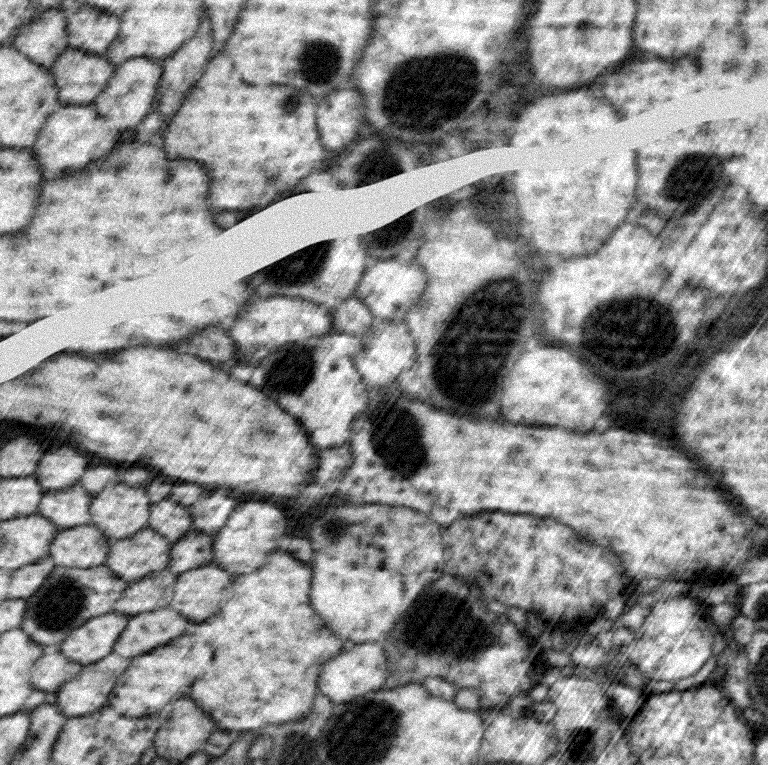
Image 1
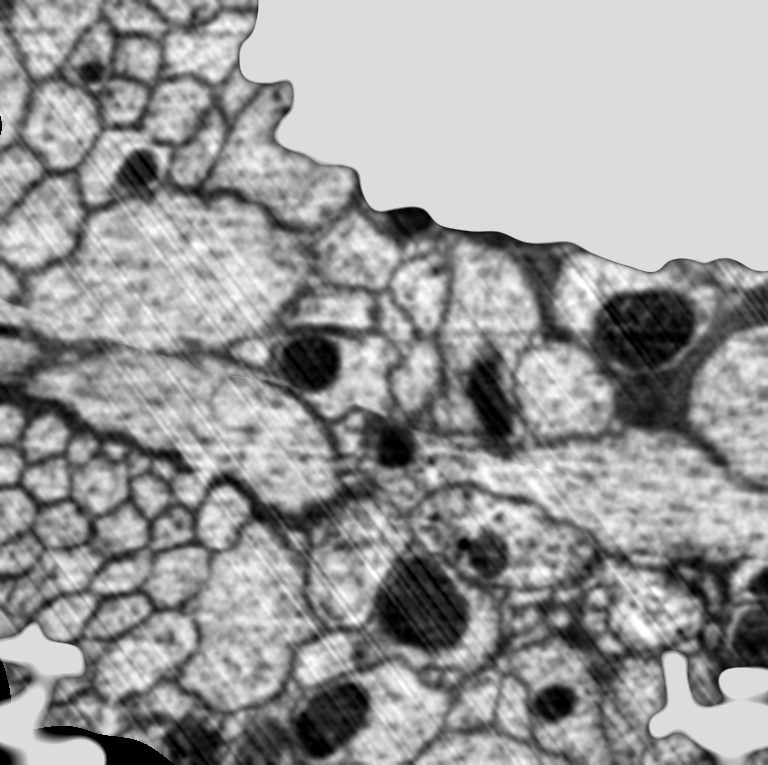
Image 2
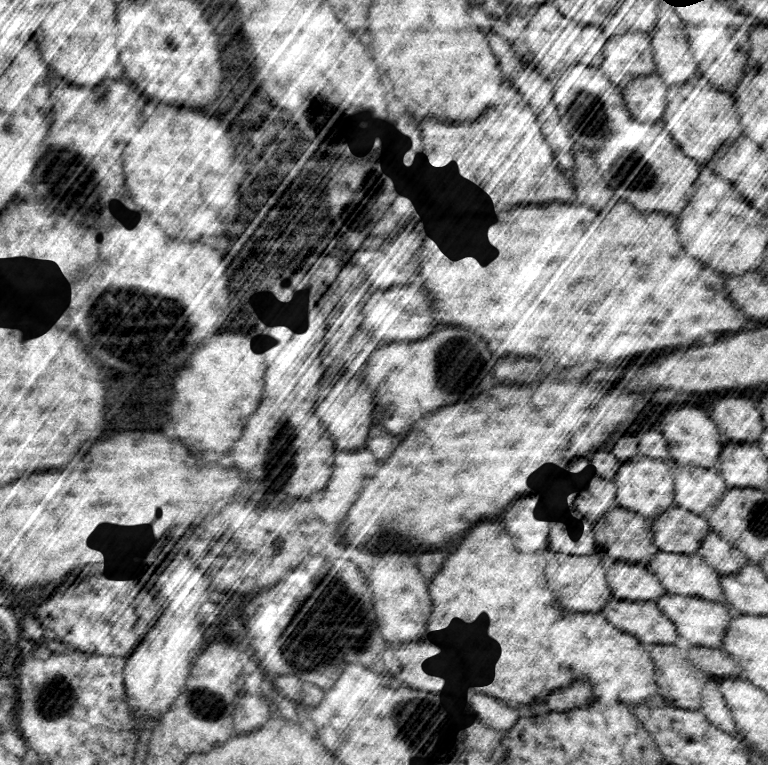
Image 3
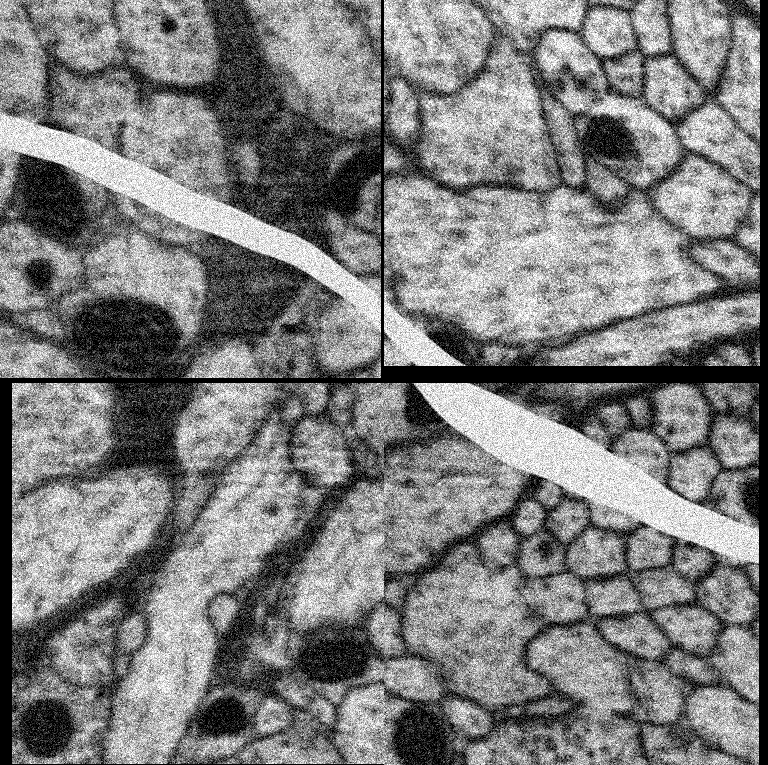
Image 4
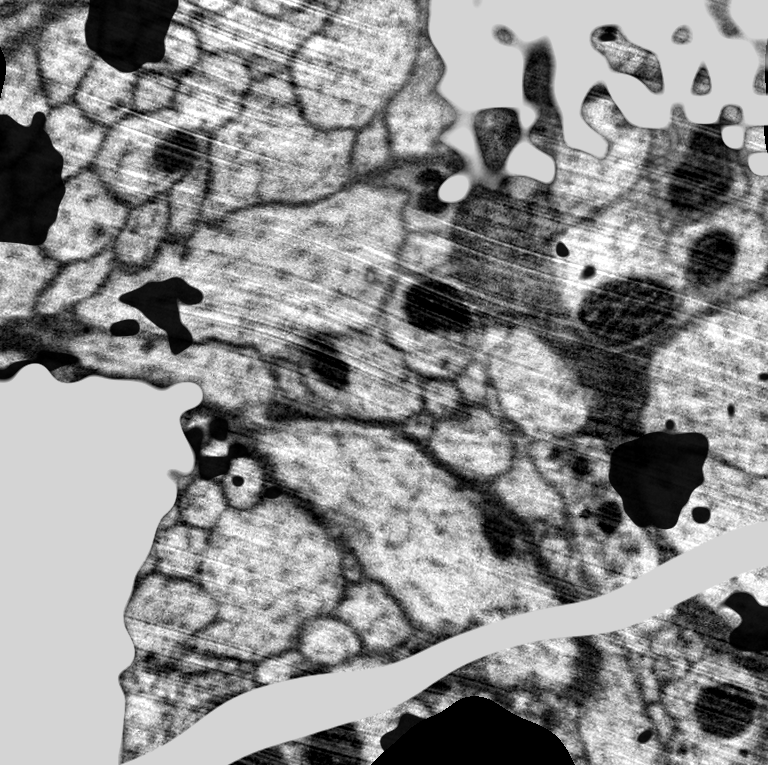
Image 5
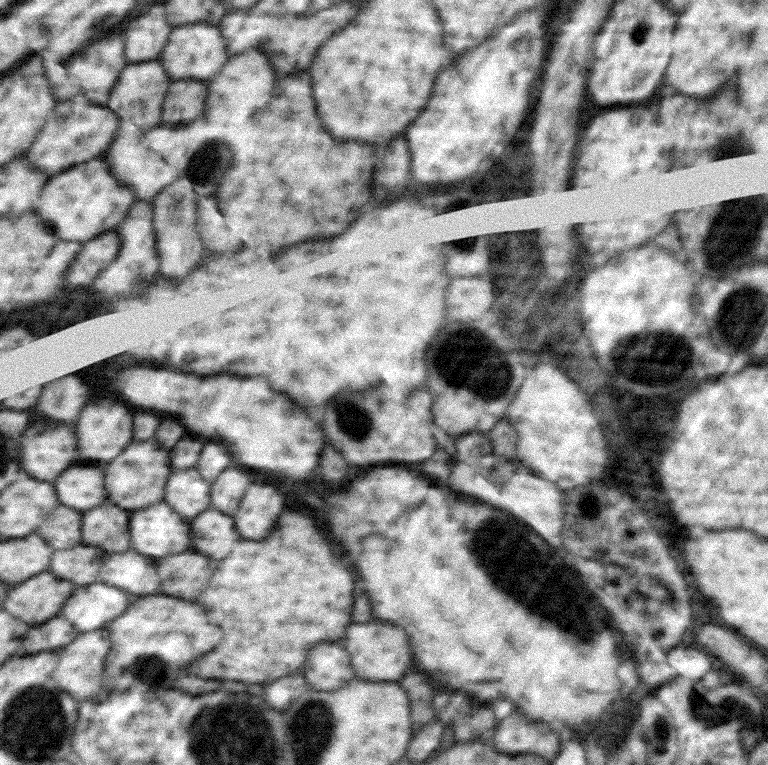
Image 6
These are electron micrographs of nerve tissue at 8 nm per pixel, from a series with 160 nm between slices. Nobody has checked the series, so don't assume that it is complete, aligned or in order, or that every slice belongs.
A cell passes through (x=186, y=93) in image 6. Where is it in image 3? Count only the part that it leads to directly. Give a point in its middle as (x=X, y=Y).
(x=647, y=99)

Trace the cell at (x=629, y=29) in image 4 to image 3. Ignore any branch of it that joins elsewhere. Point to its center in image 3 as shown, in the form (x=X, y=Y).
(x=631, y=56)

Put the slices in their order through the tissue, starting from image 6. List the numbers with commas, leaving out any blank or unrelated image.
6, 5, 4, 3, 2, 1

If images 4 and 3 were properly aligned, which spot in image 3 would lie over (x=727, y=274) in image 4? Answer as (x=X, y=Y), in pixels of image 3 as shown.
(x=722, y=315)

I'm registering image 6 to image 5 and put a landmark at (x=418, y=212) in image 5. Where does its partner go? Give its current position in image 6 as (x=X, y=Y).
(x=438, y=249)

